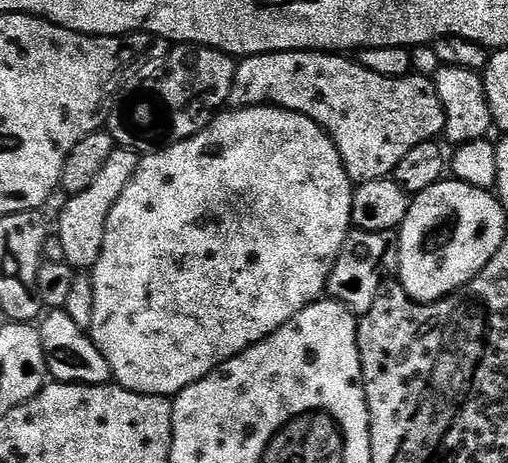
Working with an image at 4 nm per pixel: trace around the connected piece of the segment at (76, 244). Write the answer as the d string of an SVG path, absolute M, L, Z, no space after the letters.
M115 150L114 154L108 157L104 169L100 169L96 181L92 181L92 185L79 195L69 196L65 200L67 203L63 205L62 212L58 215L56 236L64 245L64 257L71 267L93 268L104 245L104 229L108 221L108 213L112 213L112 205L116 205L120 193L124 193L124 189L132 181L139 162L139 156L134 156L129 150Z

